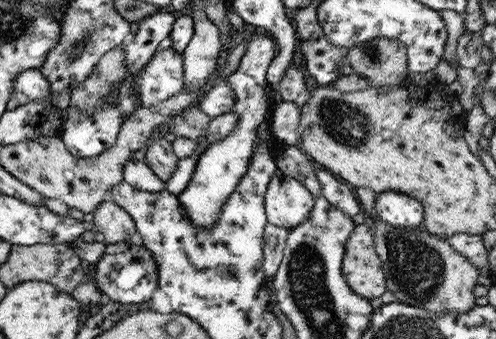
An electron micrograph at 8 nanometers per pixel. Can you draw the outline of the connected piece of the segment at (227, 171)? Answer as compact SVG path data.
M245 28L249 34L249 42L246 45L246 52L240 59L238 68L227 78L227 84L236 94L236 103L232 105L232 114L236 114L236 127L219 141L211 143L197 160L194 173L192 174L188 186L177 195L184 207L184 214L190 217L192 225L202 229L202 227L212 227L214 221L218 219L218 213L224 205L224 201L240 183L246 172L249 170L250 158L256 152L256 144L260 144L262 137L258 137L256 128L262 122L268 122L268 118L274 111L270 108L270 92L274 86L268 82L267 70L272 61L279 53L279 46L272 37L257 35L250 28Z

